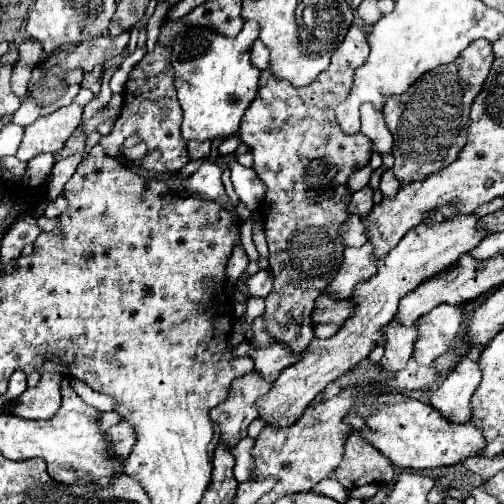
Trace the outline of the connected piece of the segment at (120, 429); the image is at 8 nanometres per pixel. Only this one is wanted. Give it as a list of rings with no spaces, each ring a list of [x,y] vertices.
[[[120,421],[108,429],[108,439],[112,441],[112,449],[116,449],[116,455],[126,459],[136,443],[136,431],[128,421]]]

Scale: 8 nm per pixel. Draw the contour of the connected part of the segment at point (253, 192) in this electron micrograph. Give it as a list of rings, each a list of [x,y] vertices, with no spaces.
[[[232,161],[228,163],[228,169],[232,173],[232,183],[234,183],[234,191],[238,193],[240,201],[250,209],[254,211],[260,201],[264,199],[264,183],[256,177],[256,171],[254,169],[248,169],[248,167],[242,167],[240,163]]]

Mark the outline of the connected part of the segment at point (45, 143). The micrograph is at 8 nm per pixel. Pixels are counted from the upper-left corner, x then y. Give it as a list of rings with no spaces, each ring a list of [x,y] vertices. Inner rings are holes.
[[[80,89],[70,105],[60,107],[50,115],[38,117],[32,125],[26,127],[16,157],[20,161],[30,161],[40,153],[58,153],[64,147],[68,133],[72,133],[72,129],[76,129],[76,125],[82,121],[84,105],[92,97],[92,91]]]

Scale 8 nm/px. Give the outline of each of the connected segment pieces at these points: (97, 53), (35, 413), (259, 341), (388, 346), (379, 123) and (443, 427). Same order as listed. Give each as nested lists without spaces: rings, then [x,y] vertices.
[[[120,33],[118,37],[110,37],[110,35],[100,35],[94,37],[90,41],[84,41],[80,45],[74,47],[74,51],[70,53],[52,53],[50,59],[46,61],[46,65],[62,65],[64,69],[74,69],[80,67],[82,71],[92,71],[94,65],[102,65],[106,59],[118,57],[122,55],[122,51],[126,49],[130,39],[130,33]]]
[[[44,373],[36,387],[28,387],[16,399],[14,415],[22,417],[22,419],[50,419],[60,409],[60,383],[62,383],[62,375],[60,373]]]
[[[256,317],[254,323],[252,323],[252,343],[254,343],[258,349],[266,349],[268,345],[274,343],[274,339],[272,339],[264,329],[266,329],[264,317]]]
[[[394,319],[388,329],[384,329],[384,357],[380,361],[382,369],[386,371],[396,371],[396,369],[404,369],[404,365],[408,363],[412,351],[414,351],[414,343],[418,339],[418,325],[402,325],[398,319]]]
[[[364,103],[360,107],[360,121],[362,121],[362,127],[360,131],[372,141],[372,149],[376,153],[390,153],[392,149],[392,135],[386,127],[386,121],[382,117],[382,113],[378,109],[374,109],[370,103]]]
[[[384,393],[384,397],[376,397],[376,401],[368,401],[368,405],[360,405],[348,423],[364,433],[368,441],[380,449],[390,461],[402,469],[434,469],[458,465],[464,459],[482,455],[484,451],[484,435],[472,423],[452,423],[432,407],[424,405],[404,393]]]

